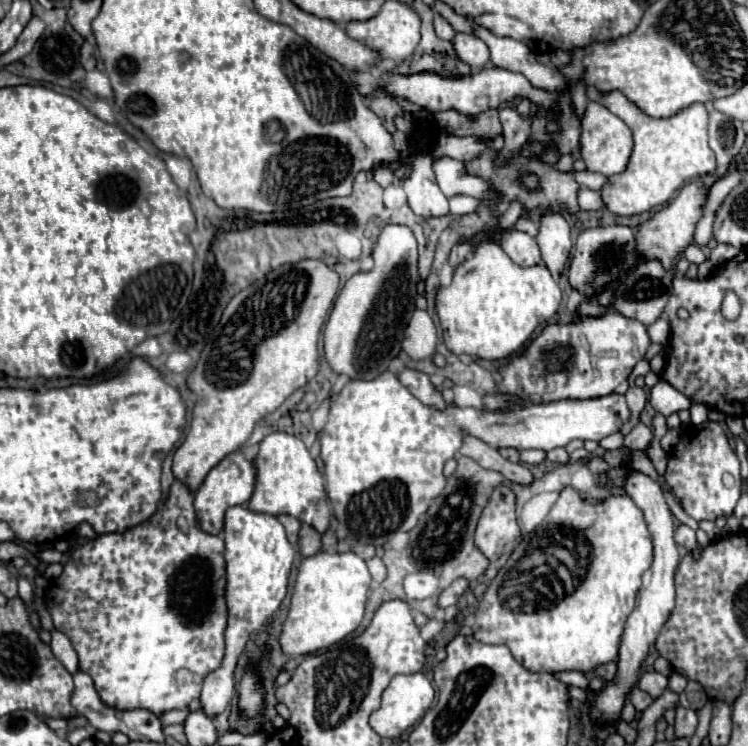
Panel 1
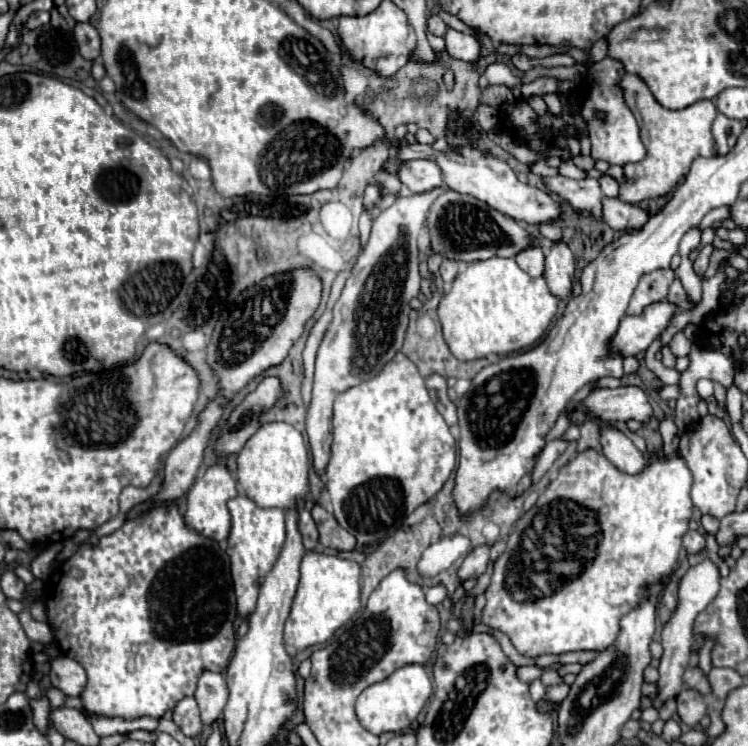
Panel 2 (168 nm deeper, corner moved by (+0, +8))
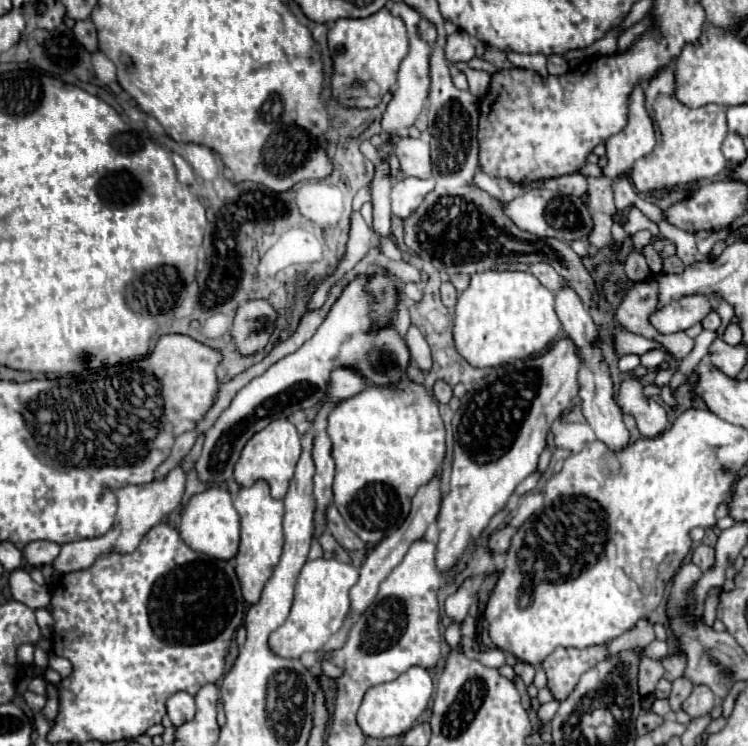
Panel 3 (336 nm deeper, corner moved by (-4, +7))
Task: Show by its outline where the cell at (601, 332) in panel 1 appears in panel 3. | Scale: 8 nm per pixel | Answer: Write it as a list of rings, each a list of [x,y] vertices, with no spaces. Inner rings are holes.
[[[691,295],[677,301],[671,301],[667,307],[655,309],[649,315],[649,323],[663,335],[685,331],[701,321],[711,311],[709,297]]]

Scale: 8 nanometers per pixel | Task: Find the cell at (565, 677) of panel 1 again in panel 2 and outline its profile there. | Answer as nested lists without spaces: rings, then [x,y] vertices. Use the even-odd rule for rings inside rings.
[[[523,666],[517,668],[517,678],[521,682],[529,683],[533,680],[540,679],[542,672],[543,669],[537,666]]]

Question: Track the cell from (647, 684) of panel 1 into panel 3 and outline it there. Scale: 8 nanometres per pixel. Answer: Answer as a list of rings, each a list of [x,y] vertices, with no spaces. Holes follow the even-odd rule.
[[[641,657],[641,669],[639,669],[639,691],[641,691],[641,695],[649,695],[663,675],[665,675],[665,671],[663,671],[661,661]]]

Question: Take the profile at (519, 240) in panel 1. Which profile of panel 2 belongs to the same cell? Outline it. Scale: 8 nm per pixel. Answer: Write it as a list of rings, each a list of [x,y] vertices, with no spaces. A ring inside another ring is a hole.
[[[531,246],[531,248],[523,250],[523,252],[519,252],[519,254],[515,256],[515,260],[517,260],[517,264],[519,264],[529,276],[533,276],[533,278],[543,276],[543,270],[545,270],[545,254],[543,254],[543,250],[541,250],[539,246]]]

